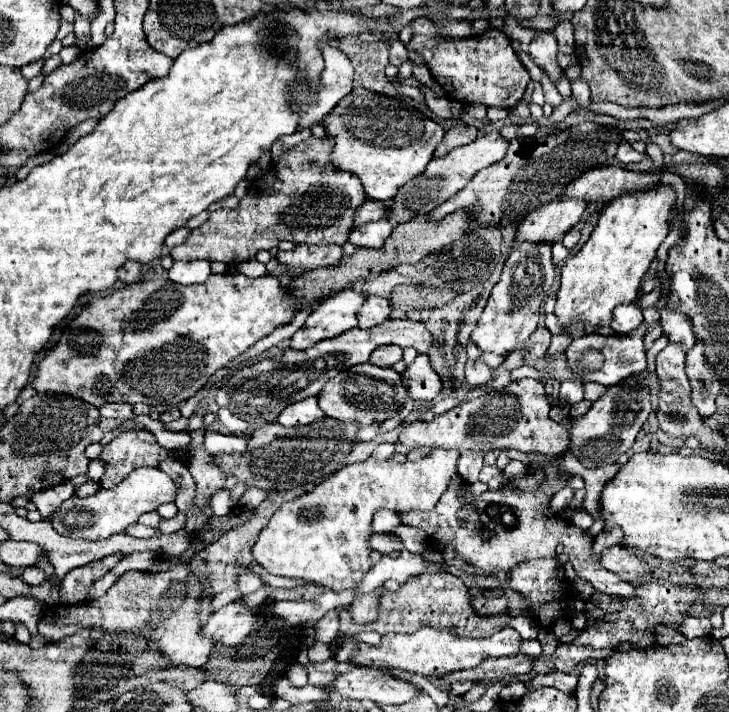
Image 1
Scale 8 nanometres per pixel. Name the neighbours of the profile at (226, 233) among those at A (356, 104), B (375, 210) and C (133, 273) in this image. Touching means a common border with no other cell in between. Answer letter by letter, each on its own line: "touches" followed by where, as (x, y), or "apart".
A: touches (345, 170)
B: touches (355, 211)
C: apart

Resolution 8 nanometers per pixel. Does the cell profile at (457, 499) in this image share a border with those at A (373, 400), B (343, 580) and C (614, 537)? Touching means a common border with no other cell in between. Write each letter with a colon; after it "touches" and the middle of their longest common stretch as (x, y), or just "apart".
A: apart
B: touches (436, 503)
C: touches (593, 553)

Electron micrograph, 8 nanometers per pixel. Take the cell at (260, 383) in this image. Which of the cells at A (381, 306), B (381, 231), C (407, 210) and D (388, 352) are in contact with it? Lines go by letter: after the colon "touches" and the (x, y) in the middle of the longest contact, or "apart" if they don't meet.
A: touches (373, 326)
B: apart
C: apart
D: touches (384, 345)

